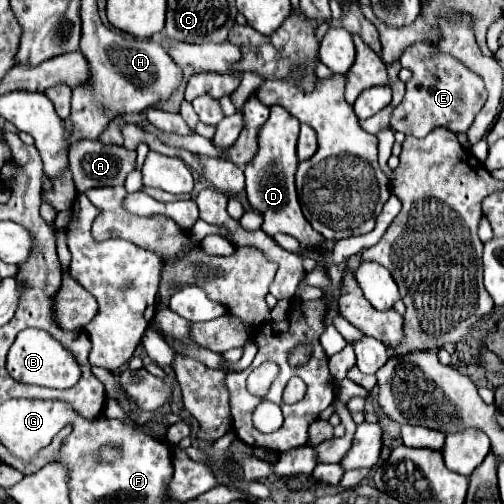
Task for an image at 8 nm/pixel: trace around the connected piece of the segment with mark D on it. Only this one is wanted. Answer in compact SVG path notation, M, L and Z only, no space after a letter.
M276 105L270 109L268 121L260 127L260 133L258 133L256 159L252 159L244 169L246 195L252 209L264 217L264 223L262 223L264 233L268 235L286 233L298 239L302 249L320 251L324 249L324 237L320 237L320 233L316 233L312 225L306 221L306 217L302 215L298 195L296 195L296 185L294 185L294 175L296 175L296 165L298 165L298 155L296 155L298 131L300 131L300 121L292 117L284 107Z

